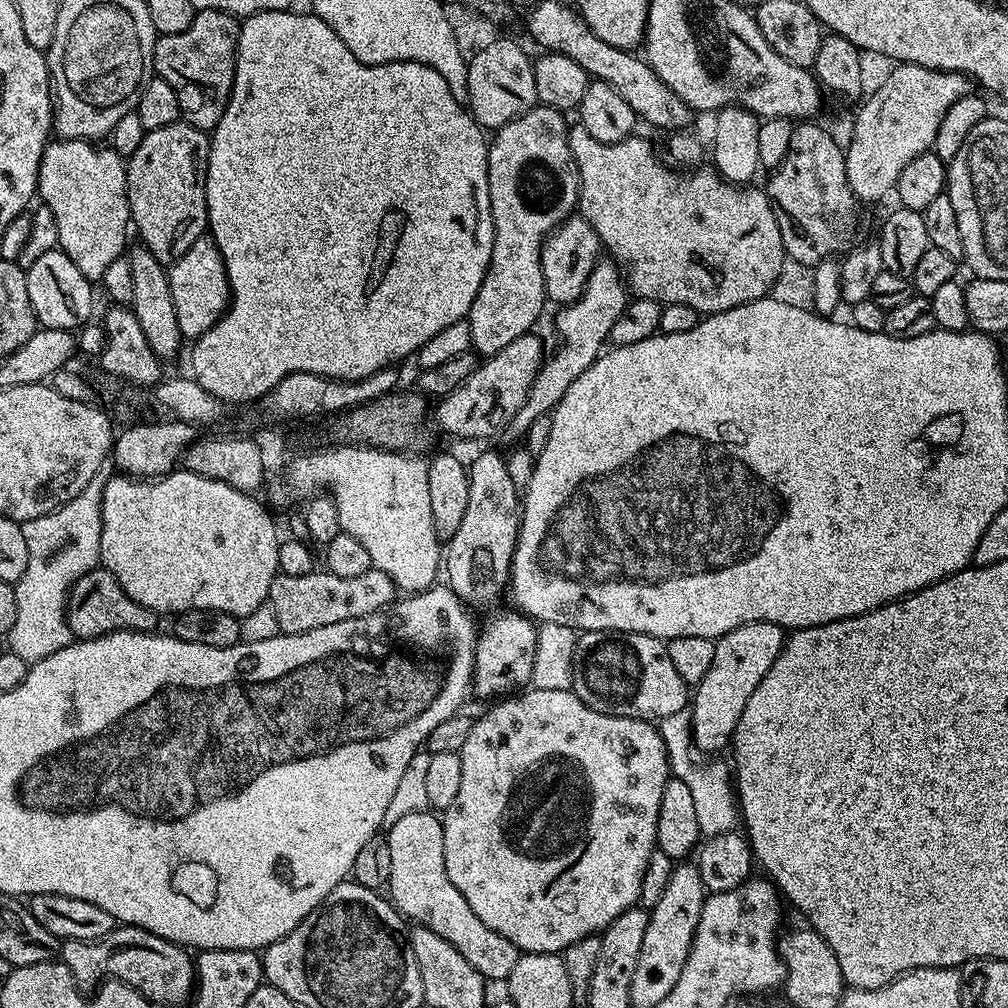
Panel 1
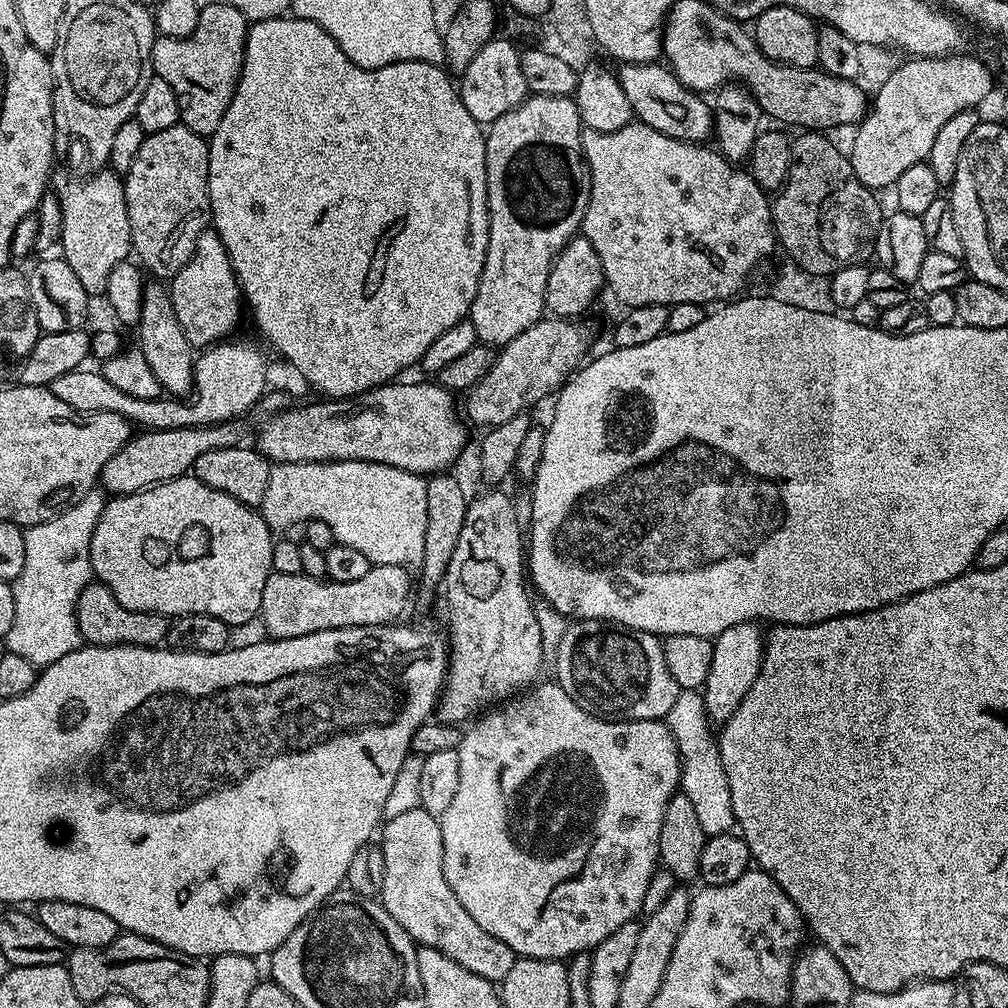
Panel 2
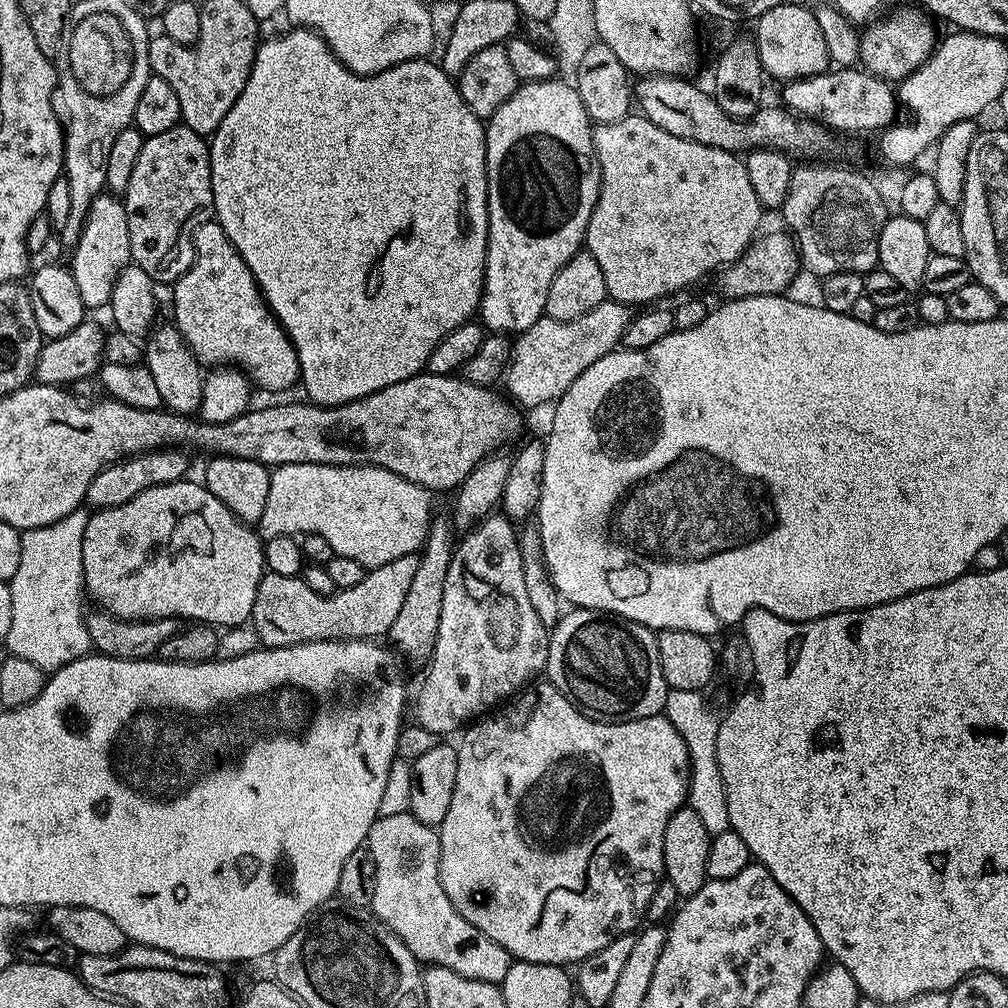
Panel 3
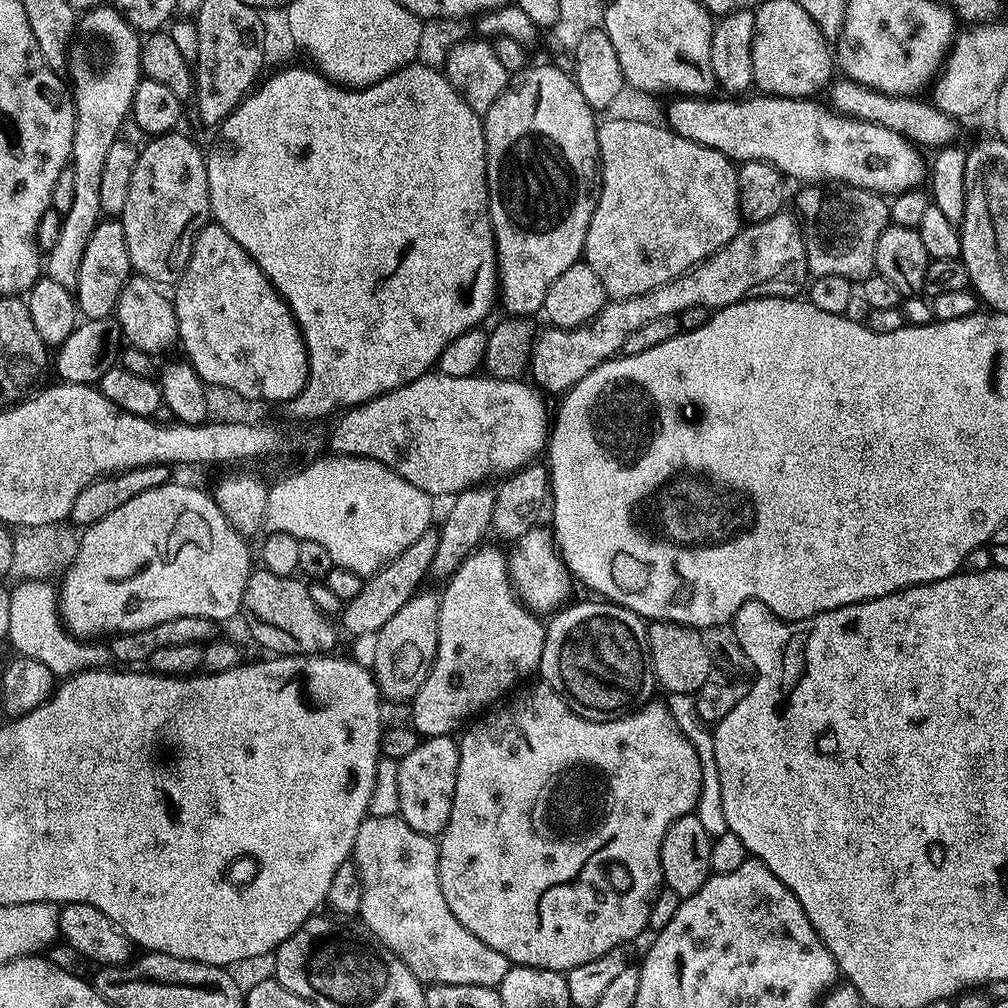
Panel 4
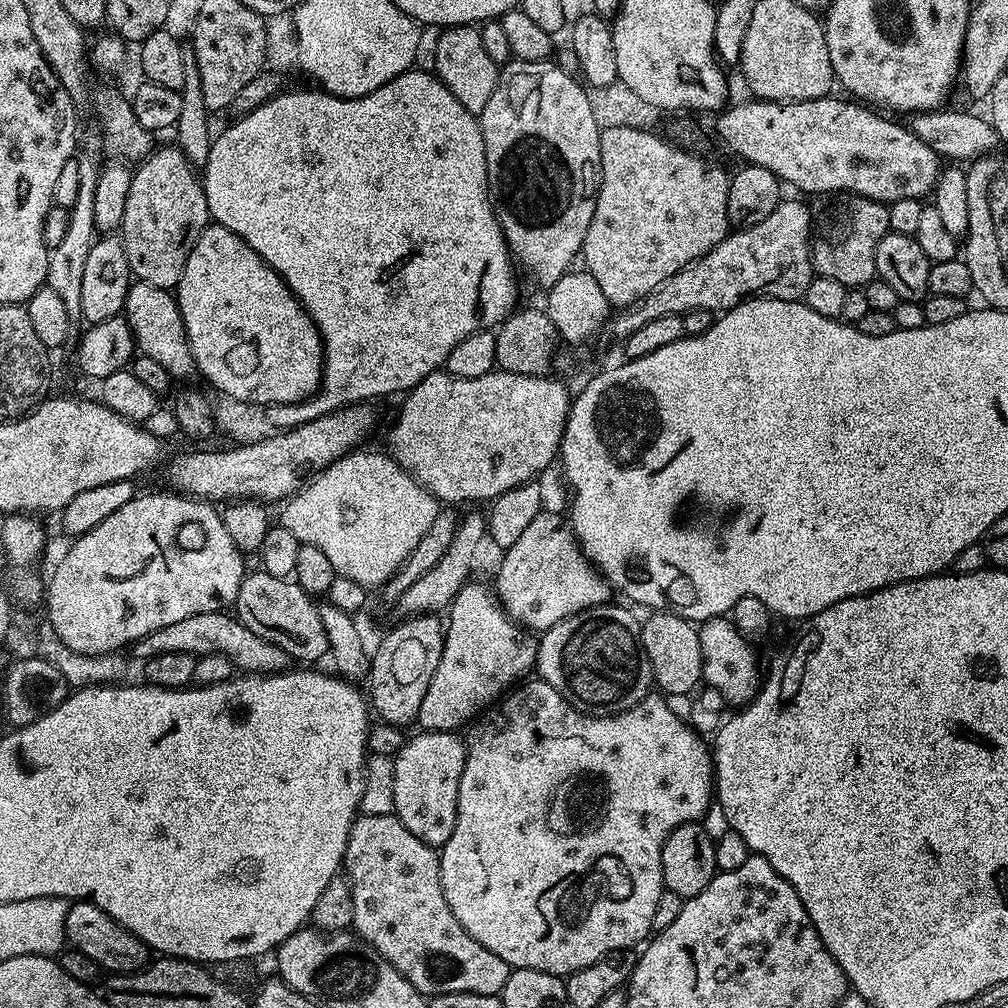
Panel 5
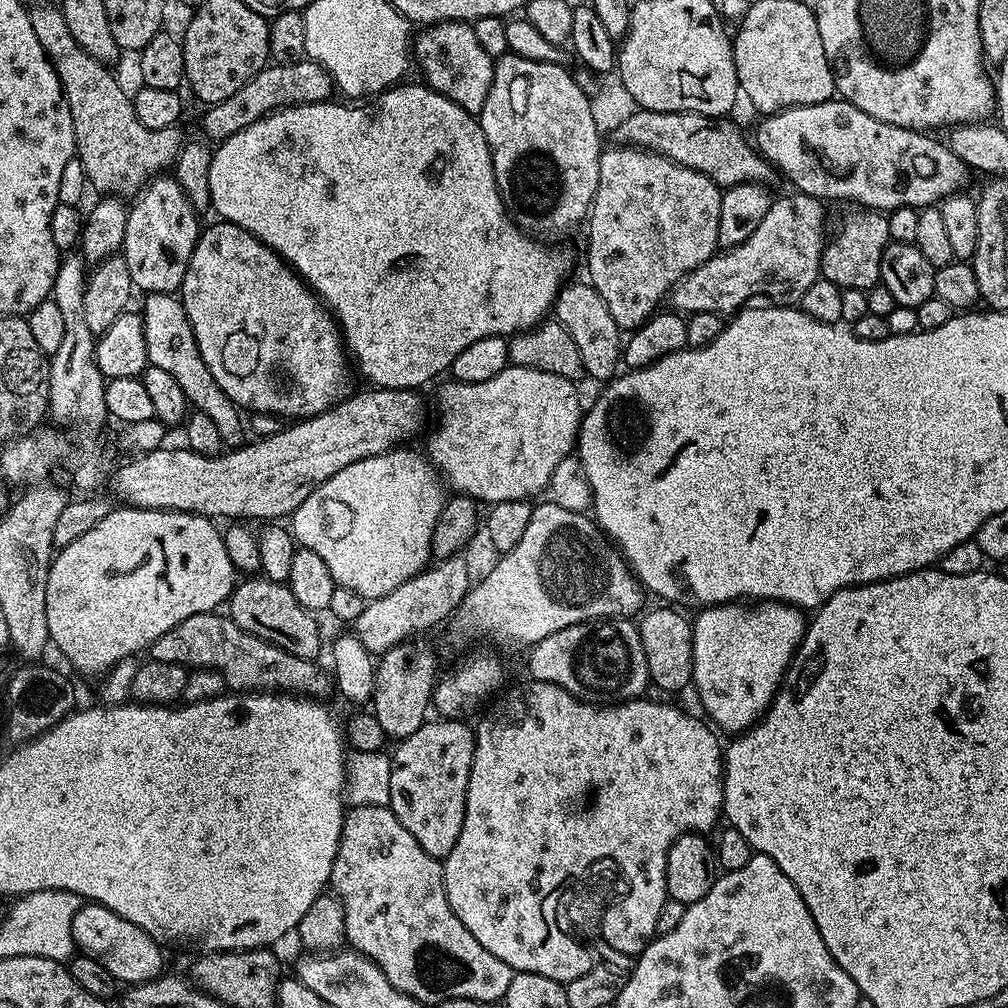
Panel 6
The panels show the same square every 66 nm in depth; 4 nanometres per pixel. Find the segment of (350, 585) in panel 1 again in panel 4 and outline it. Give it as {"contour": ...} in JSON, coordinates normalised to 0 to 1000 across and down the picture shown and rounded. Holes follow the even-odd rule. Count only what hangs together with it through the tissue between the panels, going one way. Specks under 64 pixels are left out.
{"contour":[[[433,526],[419,529],[414,536],[407,538],[407,542],[403,542],[403,546],[399,546],[399,550],[395,550],[395,554],[362,574],[359,589],[355,589],[355,593],[347,596],[343,603],[345,623],[351,630],[368,632],[376,623],[383,621],[383,617],[387,617],[387,613],[391,613],[399,601],[403,601],[408,591],[418,586],[420,579],[417,578],[421,570],[426,570],[431,550],[435,546],[436,533],[437,529]],[[265,565],[251,566],[242,586],[240,612],[250,631],[265,646],[280,651],[325,649],[333,639],[333,623],[329,615],[308,593],[306,579],[293,570],[277,571]]]}

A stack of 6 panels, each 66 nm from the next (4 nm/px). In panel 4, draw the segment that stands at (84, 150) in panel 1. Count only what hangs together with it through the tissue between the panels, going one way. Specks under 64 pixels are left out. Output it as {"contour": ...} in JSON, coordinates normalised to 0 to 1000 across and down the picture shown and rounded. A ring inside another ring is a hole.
{"contour":[[[103,216],[99,223],[89,232],[89,240],[85,240],[85,252],[81,252],[81,268],[77,268],[77,280],[73,287],[75,304],[83,317],[105,317],[114,311],[117,292],[121,292],[121,284],[125,284],[127,275],[132,273],[129,252],[125,248],[125,232],[118,217]]]}

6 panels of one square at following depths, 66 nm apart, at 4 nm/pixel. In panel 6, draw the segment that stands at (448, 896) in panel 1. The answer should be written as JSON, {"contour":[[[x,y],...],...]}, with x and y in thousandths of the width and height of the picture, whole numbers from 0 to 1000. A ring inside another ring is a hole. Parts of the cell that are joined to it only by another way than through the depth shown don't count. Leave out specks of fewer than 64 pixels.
{"contour":[[[355,800],[344,803],[335,847],[331,851],[329,860],[327,881],[341,900],[342,934],[352,943],[358,944],[363,950],[370,952],[379,962],[379,966],[383,966],[383,970],[387,970],[389,977],[395,982],[399,982],[399,986],[403,986],[423,998],[436,998],[438,994],[450,990],[466,990],[474,994],[496,994],[499,993],[502,982],[506,982],[506,974],[510,967],[508,960],[502,958],[502,954],[498,954],[498,950],[490,950],[490,946],[486,946],[486,942],[482,942],[482,938],[478,938],[478,935],[474,935],[474,931],[470,931],[470,927],[466,927],[466,923],[462,923],[462,919],[458,919],[458,915],[454,915],[454,911],[450,907],[450,903],[446,903],[446,895],[442,891],[439,856],[434,850],[423,847],[423,843],[419,843],[419,839],[415,839],[415,831],[411,831],[411,827],[407,827],[407,823],[403,823],[403,819],[399,819],[399,815],[395,815],[395,812],[390,808],[388,802]]]}

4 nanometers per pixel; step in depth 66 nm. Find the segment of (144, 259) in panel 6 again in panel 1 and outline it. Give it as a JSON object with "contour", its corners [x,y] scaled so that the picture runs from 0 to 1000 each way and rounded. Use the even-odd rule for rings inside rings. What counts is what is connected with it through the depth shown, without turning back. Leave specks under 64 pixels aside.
{"contour":[[[176,121],[169,125],[161,125],[161,129],[153,129],[152,131],[144,131],[141,137],[141,145],[137,145],[137,149],[133,149],[131,155],[126,156],[125,166],[127,168],[127,203],[131,209],[130,221],[133,223],[133,230],[139,233],[138,241],[149,248],[149,252],[153,252],[153,256],[157,256],[157,260],[164,264],[170,264],[174,258],[181,256],[181,252],[185,252],[185,248],[188,248],[188,244],[192,244],[195,236],[203,233],[206,224],[206,205],[204,204],[204,177],[206,176],[206,145],[208,139],[203,132],[197,127],[188,125],[182,121]]]}

